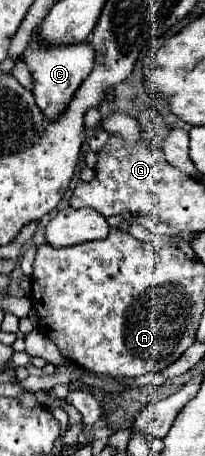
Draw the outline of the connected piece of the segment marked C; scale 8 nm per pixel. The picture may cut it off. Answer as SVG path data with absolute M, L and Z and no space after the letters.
M36 30L30 34L30 42L28 42L26 50L22 52L20 60L26 62L32 78L34 78L36 104L40 106L40 110L48 118L54 120L56 116L60 116L60 112L64 112L64 108L72 100L72 96L78 90L78 86L82 84L82 80L92 72L92 66L94 66L94 60L96 60L96 52L90 46L90 42L48 46L48 44L38 42L34 36L36 36Z

